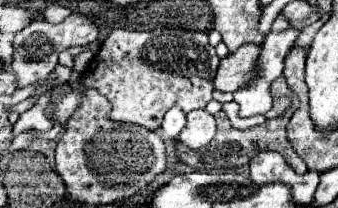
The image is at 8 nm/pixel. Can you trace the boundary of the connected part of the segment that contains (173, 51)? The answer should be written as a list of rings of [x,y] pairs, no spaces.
[[[168,27],[156,31],[112,29],[82,73],[82,85],[86,89],[96,89],[110,101],[112,111],[108,117],[112,121],[158,129],[164,113],[174,105],[182,107],[184,113],[206,107],[212,99],[212,79],[218,63],[220,57],[208,43],[204,31]]]

